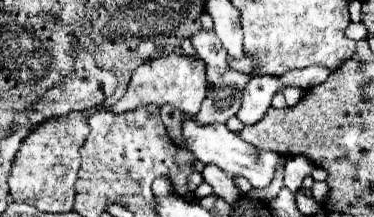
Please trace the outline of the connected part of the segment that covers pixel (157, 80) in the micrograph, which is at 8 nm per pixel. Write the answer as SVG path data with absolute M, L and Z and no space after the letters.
M166 54L166 56L160 56L160 58L144 62L142 66L138 66L132 72L128 92L124 94L124 98L120 102L116 102L112 106L100 104L94 110L106 110L106 112L112 112L112 114L122 114L122 112L134 110L136 106L144 106L144 104L154 104L154 106L172 104L172 106L180 108L184 114L196 116L198 110L200 110L202 100L206 98L206 90L208 90L206 70L204 70L204 62L198 56Z

